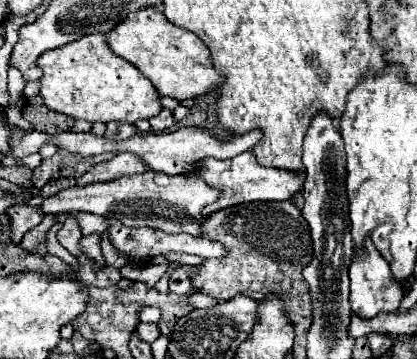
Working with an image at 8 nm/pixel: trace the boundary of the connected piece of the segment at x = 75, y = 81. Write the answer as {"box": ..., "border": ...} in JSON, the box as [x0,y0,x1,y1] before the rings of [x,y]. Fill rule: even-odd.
{"box":[38,34,162,124],"border":[[[90,34],[62,48],[48,50],[38,58],[38,66],[44,70],[40,94],[46,106],[74,120],[134,124],[136,120],[148,120],[162,112],[160,92],[136,66],[110,50],[104,34]]]}

